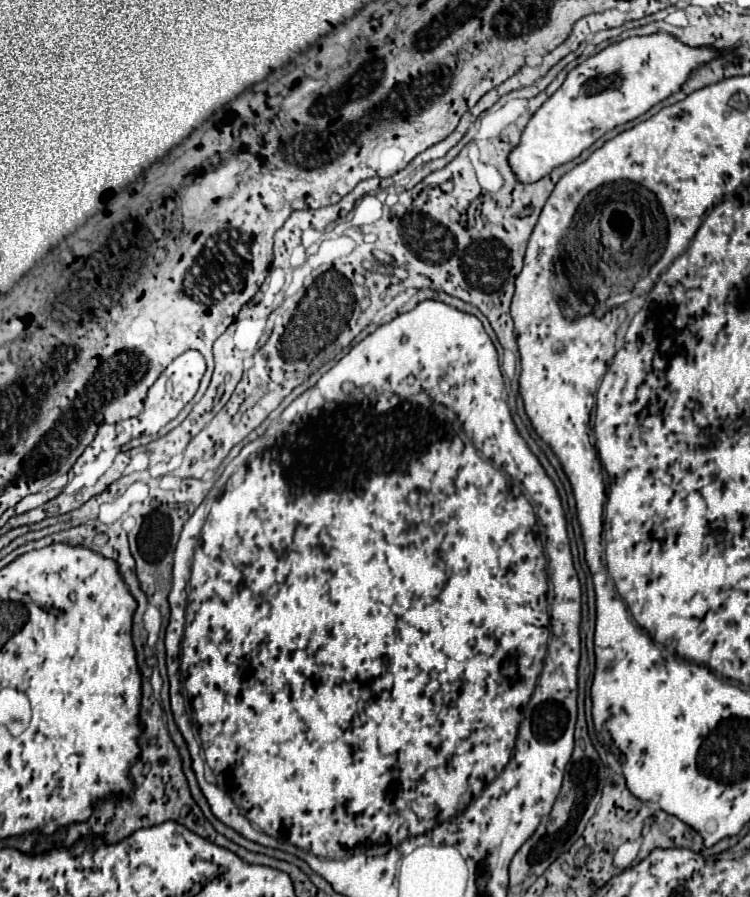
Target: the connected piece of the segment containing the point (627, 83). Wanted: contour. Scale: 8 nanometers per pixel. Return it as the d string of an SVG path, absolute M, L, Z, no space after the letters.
M658 32L632 36L606 46L572 68L564 84L534 112L522 132L520 144L510 152L508 164L522 184L538 182L554 168L578 158L614 126L630 122L654 104L678 92L690 74L714 60L714 46L688 46L676 36Z

